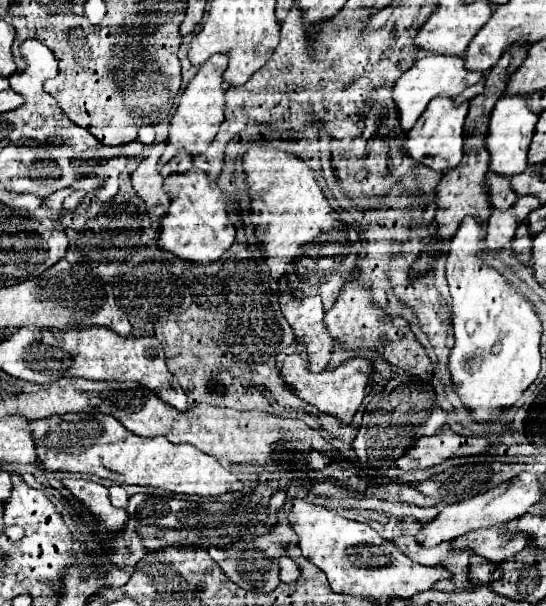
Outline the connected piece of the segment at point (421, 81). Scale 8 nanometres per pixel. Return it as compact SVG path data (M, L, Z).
M430 52L424 58L416 60L414 66L398 78L398 82L394 84L394 92L392 92L392 98L394 98L398 114L400 114L402 128L410 130L434 96L438 96L438 94L458 96L458 94L462 94L464 88L476 84L482 76L484 76L482 72L474 72L474 70L466 68L464 56L444 56L438 52Z

